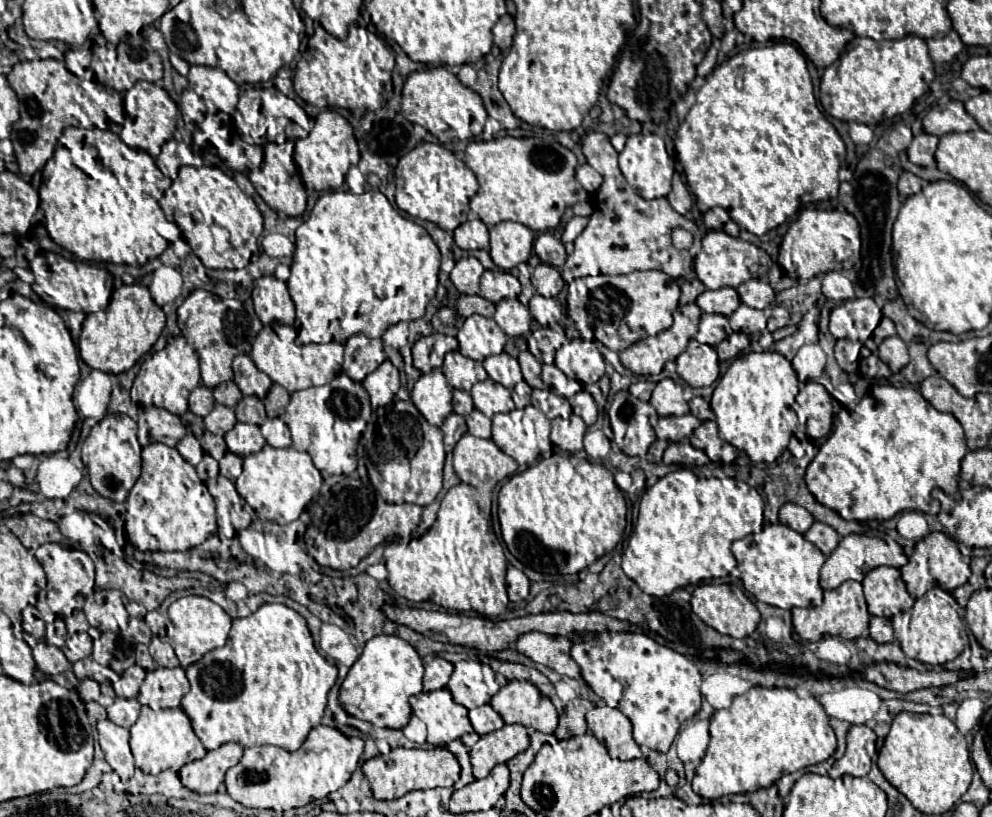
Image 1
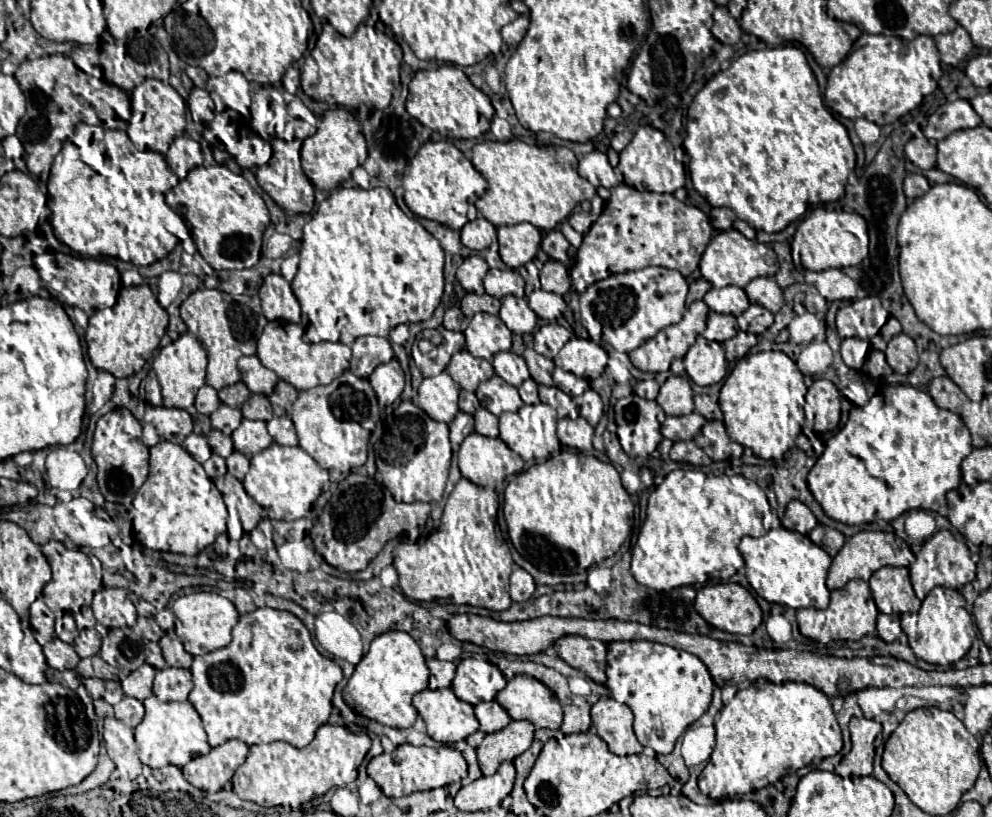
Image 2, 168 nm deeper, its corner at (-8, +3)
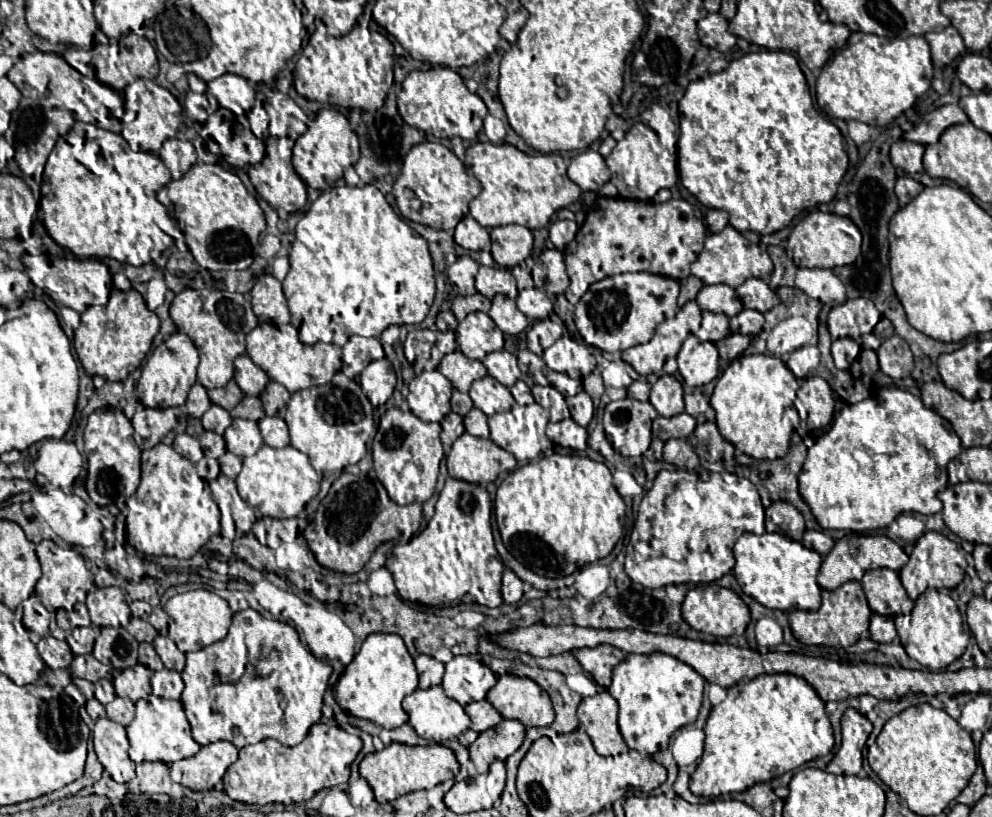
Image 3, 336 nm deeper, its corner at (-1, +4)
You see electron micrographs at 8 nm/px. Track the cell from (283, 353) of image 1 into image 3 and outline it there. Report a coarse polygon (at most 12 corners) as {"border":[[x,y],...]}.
{"border":[[261,323],[247,355],[289,393],[329,383],[339,345]]}

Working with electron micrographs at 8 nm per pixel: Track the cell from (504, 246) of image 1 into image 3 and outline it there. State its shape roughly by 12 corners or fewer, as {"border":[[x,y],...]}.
{"border":[[521,225],[493,227],[495,263],[525,261],[533,233]]}

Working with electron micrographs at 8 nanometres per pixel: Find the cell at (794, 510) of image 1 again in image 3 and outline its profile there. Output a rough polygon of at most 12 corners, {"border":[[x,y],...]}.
{"border":[[775,501],[765,513],[787,539],[801,541],[805,519],[791,503]]}

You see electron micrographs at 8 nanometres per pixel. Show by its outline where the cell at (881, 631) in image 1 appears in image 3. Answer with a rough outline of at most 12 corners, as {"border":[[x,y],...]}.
{"border":[[871,615],[871,639],[891,643],[897,629],[891,617]]}

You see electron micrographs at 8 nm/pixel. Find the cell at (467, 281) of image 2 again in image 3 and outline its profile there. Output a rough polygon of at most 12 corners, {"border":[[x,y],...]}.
{"border":[[459,257],[447,271],[453,291],[475,295],[479,263]]}

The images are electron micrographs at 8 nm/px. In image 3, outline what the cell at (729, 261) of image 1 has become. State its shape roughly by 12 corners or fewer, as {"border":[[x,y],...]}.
{"border":[[727,225],[711,233],[691,273],[705,285],[767,281],[773,263]]}

